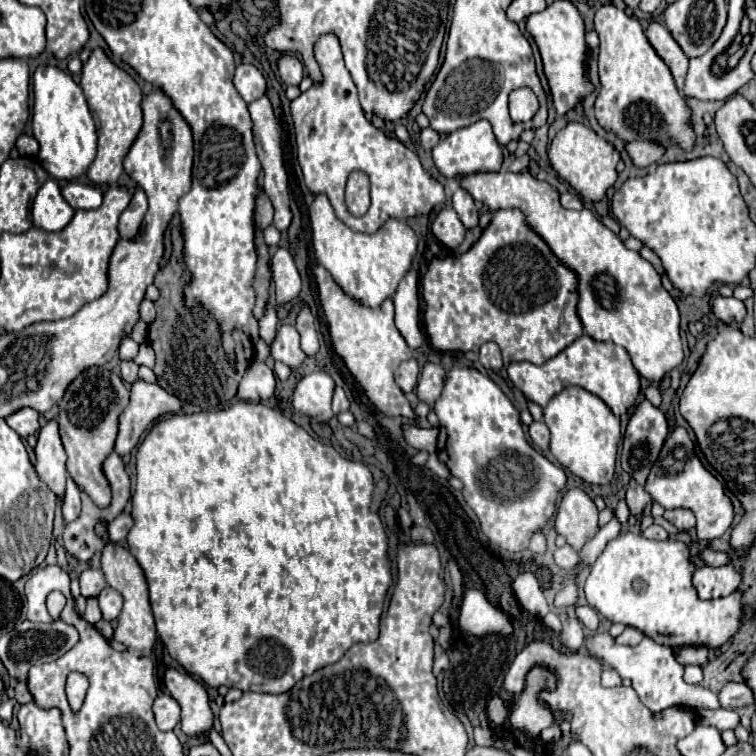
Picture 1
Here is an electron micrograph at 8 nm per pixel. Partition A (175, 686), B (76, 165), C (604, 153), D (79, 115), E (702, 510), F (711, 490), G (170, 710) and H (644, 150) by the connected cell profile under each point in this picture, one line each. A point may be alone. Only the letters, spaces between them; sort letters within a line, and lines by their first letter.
A
B D
C
E F
G
H

